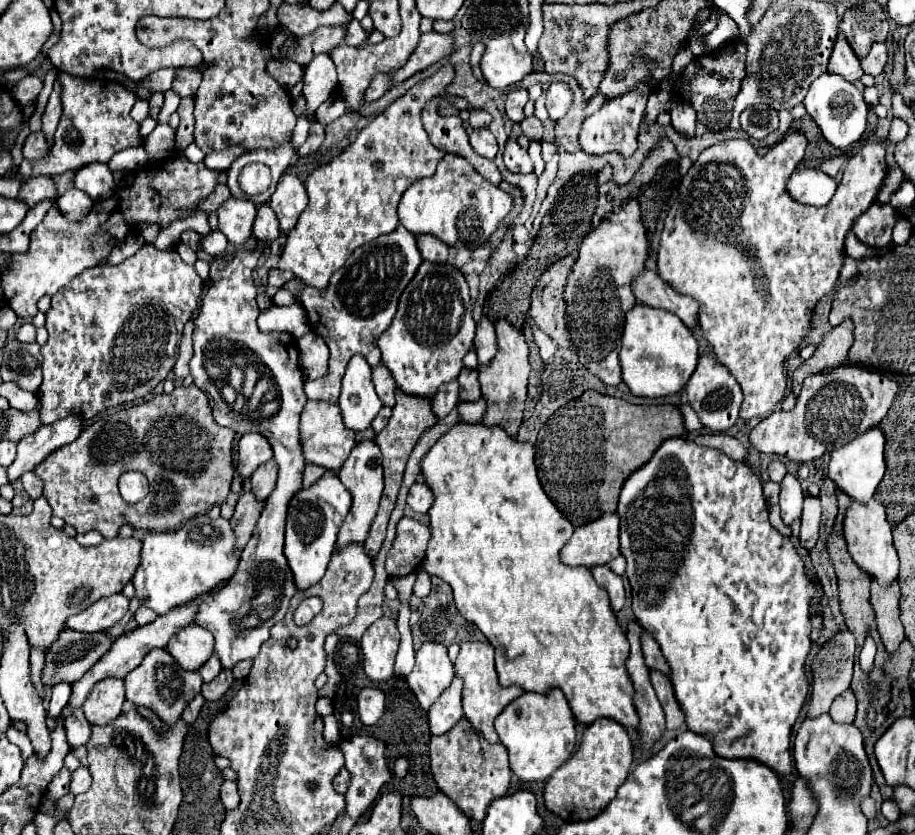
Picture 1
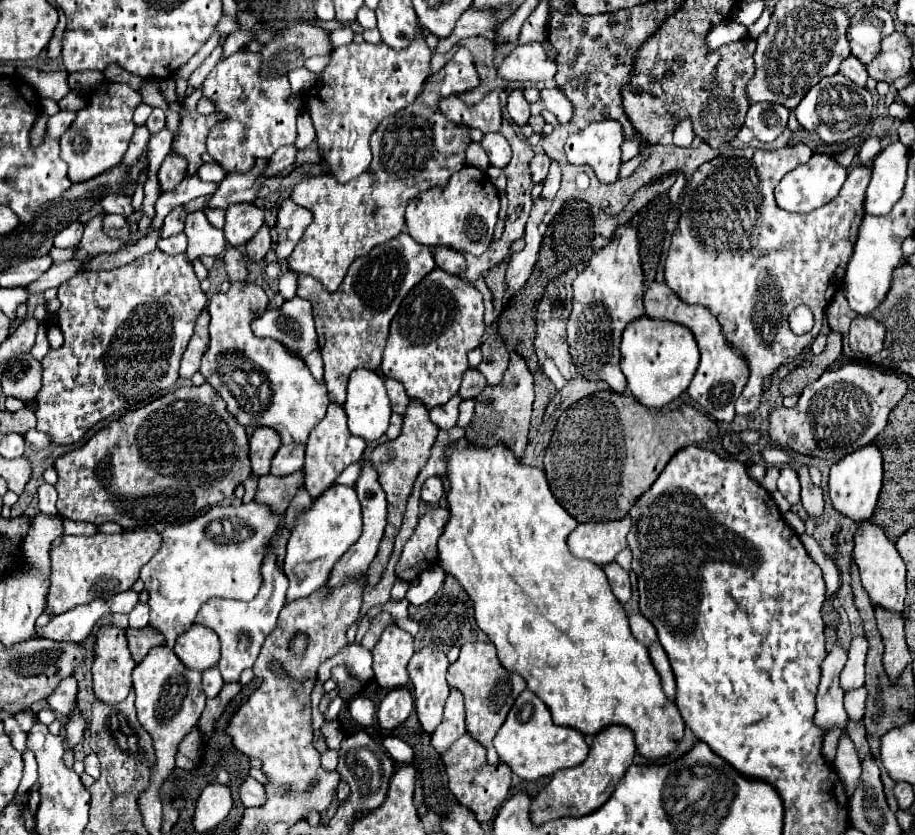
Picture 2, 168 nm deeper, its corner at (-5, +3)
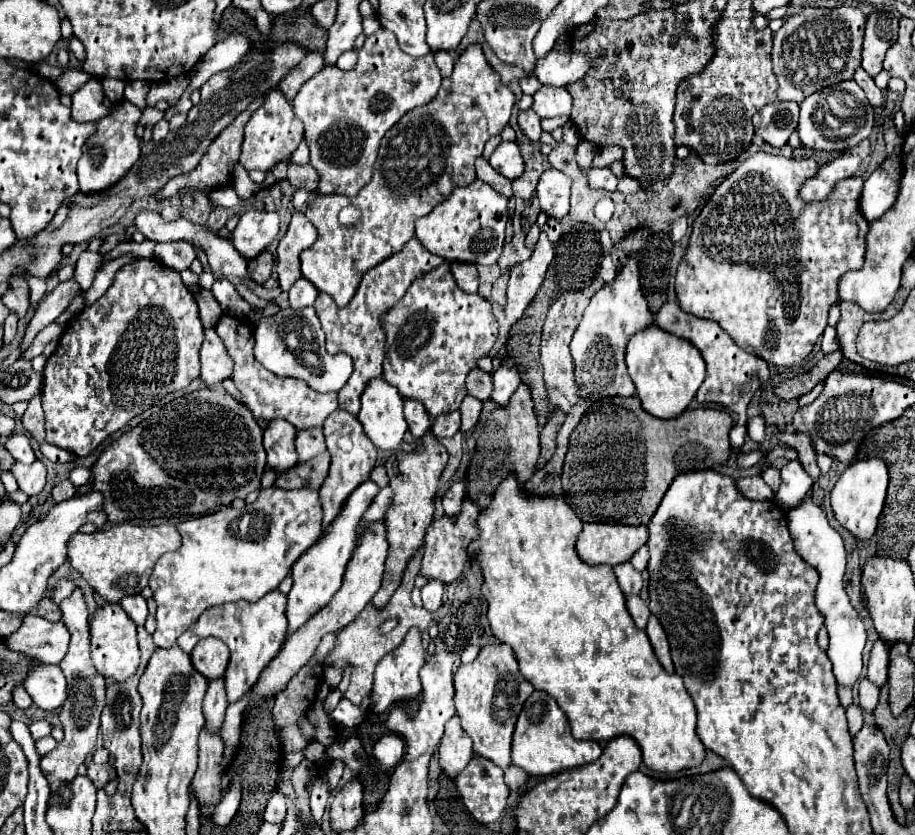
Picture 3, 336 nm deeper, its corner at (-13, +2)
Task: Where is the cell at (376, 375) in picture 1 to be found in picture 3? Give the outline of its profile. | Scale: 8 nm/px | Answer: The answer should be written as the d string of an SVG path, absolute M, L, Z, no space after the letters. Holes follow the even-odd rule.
M403 398L403 406L405 406L405 420L409 424L409 430L415 438L421 438L425 434L425 430L431 426L431 418L427 414L427 410L423 408L423 404L419 404L417 400L411 398Z

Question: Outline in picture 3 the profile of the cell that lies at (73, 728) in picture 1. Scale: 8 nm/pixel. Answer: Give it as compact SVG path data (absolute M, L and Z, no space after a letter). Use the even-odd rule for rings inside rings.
M37 666L31 670L25 690L41 710L59 710L67 700L67 680L59 666Z

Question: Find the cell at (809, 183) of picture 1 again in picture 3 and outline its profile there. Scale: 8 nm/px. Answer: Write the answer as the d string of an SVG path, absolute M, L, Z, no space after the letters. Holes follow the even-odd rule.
M849 152L841 154L839 158L819 166L817 174L807 178L801 188L799 188L799 198L803 202L821 202L829 196L829 192L835 190L835 186L845 180L851 178L859 168L859 156L853 156Z

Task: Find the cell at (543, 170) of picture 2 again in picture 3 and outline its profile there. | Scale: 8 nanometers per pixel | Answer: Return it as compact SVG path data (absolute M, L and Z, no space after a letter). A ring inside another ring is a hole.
M549 168L541 174L537 184L537 198L541 202L541 210L553 218L561 218L569 212L569 186L571 178L563 172Z

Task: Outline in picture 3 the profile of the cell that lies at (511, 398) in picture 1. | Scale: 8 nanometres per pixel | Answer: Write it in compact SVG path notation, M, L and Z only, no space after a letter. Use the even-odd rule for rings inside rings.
M521 382L511 400L507 402L507 406L499 406L493 400L485 400L479 422L473 428L473 438L477 442L477 454L473 456L469 466L467 492L473 502L485 508L495 486L509 472L517 474L519 484L525 484L533 476L539 458L539 422L533 412L531 390Z

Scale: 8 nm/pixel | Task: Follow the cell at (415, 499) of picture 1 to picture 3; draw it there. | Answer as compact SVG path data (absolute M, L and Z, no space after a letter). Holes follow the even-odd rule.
M453 482L447 488L447 492L443 494L443 508L445 508L445 514L447 516L459 512L461 502L463 502L463 496L465 496L465 484L463 482Z

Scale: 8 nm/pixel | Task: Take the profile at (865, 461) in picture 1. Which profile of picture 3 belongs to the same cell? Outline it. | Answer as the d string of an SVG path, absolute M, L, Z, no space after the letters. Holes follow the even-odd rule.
M881 458L855 460L839 476L835 488L831 490L831 508L833 508L839 524L843 528L847 528L855 538L867 540L875 534L877 520L883 510L883 502L885 502L885 494L887 494L887 482L889 482L887 466Z

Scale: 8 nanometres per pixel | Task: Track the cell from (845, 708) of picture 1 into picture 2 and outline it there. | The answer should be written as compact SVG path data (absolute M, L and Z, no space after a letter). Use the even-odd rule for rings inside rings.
M865 687L853 689L845 693L845 709L851 721L861 721L863 713L865 713L865 699L867 699L867 691Z

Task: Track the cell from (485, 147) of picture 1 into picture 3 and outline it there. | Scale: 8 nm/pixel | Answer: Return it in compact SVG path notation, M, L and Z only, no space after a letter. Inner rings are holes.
M501 142L493 150L489 162L497 172L507 176L509 180L519 178L519 174L523 174L523 158L521 158L517 142Z

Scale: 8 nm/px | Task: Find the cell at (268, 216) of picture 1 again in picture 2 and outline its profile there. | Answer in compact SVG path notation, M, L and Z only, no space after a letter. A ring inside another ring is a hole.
M263 225L263 229L259 229L259 233L245 245L245 255L249 261L261 261L265 259L265 255L271 249L271 231L267 225Z

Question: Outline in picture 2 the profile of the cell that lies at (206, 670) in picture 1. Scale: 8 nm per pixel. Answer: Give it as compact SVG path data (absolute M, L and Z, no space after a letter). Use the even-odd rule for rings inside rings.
M211 667L211 669L203 671L203 691L205 691L207 699L217 697L221 687L223 687L223 677L221 677L217 667Z

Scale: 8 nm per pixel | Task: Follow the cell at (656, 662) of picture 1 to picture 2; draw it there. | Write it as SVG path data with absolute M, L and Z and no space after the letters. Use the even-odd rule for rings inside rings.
M631 613L629 615L629 625L631 625L631 631L633 631L635 639L641 641L645 647L649 647L649 643L657 639L655 627L641 613Z

